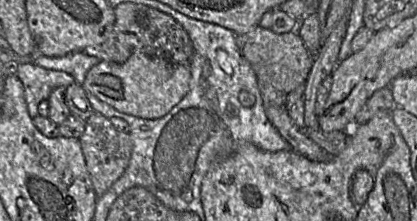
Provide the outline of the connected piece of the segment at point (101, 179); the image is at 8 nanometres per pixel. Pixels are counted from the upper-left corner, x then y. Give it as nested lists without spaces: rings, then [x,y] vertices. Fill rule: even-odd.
[[[93,112],[85,120],[85,130],[79,138],[86,167],[97,197],[102,196],[125,172],[132,150],[128,133],[114,128],[109,118]]]

